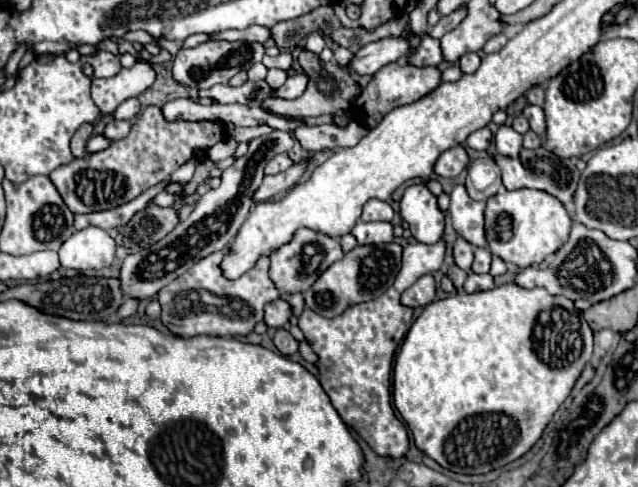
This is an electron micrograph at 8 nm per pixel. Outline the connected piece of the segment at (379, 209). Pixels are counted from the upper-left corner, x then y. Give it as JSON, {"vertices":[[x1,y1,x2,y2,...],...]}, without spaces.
{"vertices":[[368,200,368,202,364,204,364,212,362,212,362,220,364,220,364,222,374,222,374,220,390,222,392,216,394,216,394,210,390,208,388,202]]}

